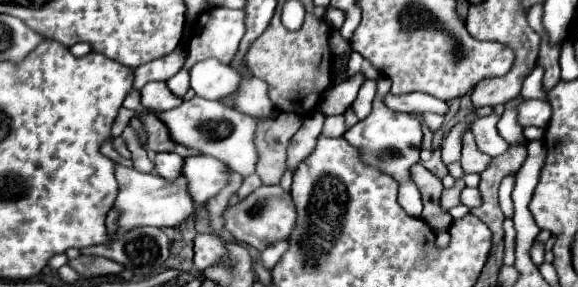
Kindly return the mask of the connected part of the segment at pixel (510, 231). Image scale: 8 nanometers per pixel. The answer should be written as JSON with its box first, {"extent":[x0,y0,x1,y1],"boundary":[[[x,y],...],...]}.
{"extent":[505,218,515,264],"boundary":[[[507,218],[505,220],[505,264],[513,264],[515,262],[515,228],[513,228],[513,220]]]}

